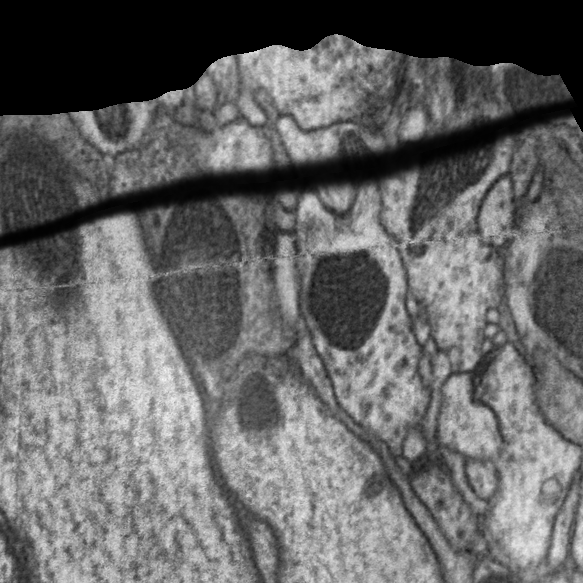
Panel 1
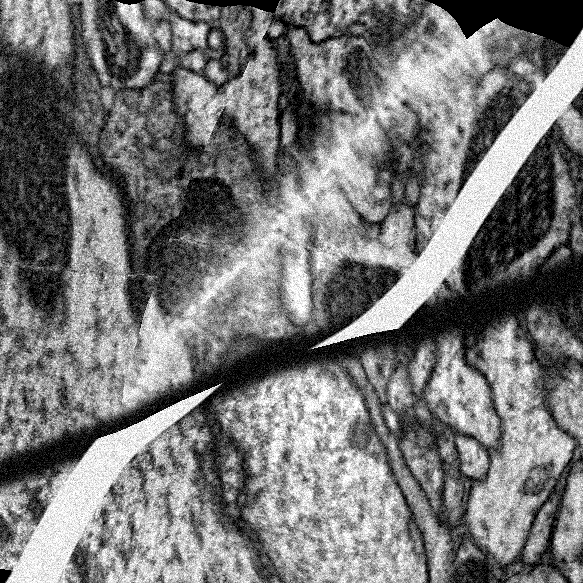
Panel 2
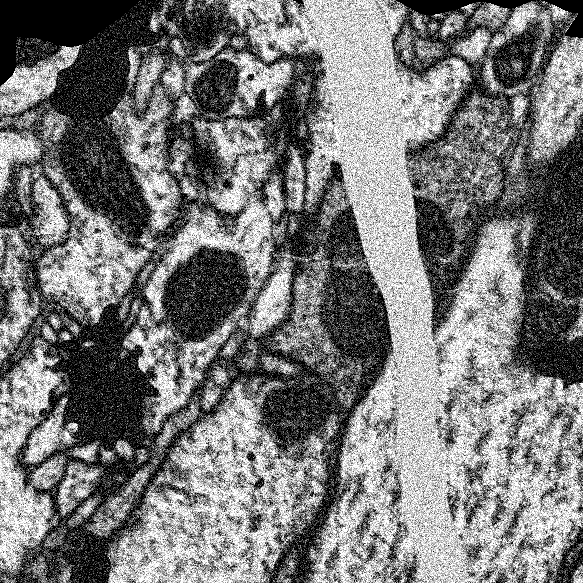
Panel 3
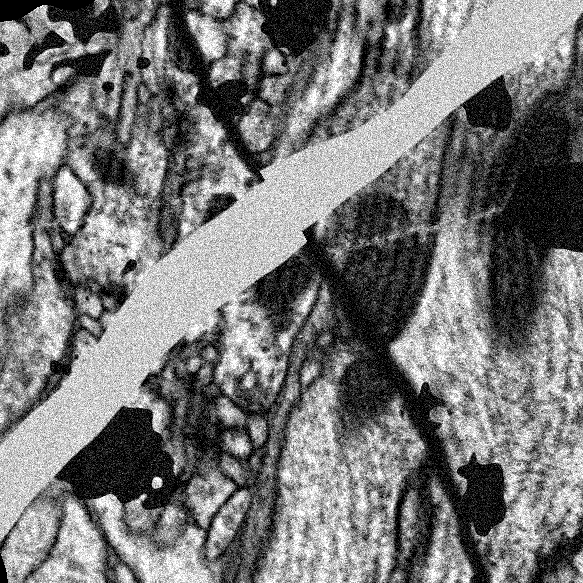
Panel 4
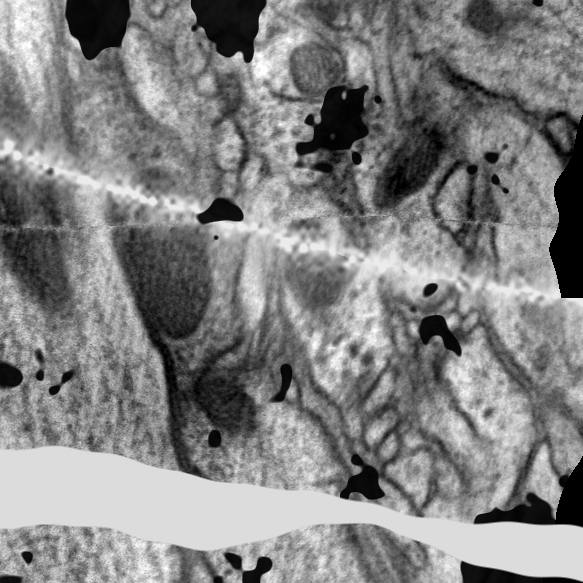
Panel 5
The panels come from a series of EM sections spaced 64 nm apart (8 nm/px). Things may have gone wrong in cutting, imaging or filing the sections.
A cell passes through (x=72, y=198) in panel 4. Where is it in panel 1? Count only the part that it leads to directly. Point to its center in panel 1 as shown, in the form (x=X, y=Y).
(x=495, y=222)

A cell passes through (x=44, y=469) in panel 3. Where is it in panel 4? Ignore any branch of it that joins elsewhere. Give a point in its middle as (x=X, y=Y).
(x=170, y=526)

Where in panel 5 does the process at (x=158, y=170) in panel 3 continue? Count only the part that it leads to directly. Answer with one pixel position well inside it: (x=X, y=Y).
(x=406, y=153)

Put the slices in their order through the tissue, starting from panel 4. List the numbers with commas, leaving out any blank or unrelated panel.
4, 5, 3, 2, 1

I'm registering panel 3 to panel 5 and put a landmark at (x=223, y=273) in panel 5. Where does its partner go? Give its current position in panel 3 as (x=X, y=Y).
(x=309, y=300)

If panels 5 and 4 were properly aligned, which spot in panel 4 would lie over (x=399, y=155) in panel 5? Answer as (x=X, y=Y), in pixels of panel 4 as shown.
(x=121, y=147)

